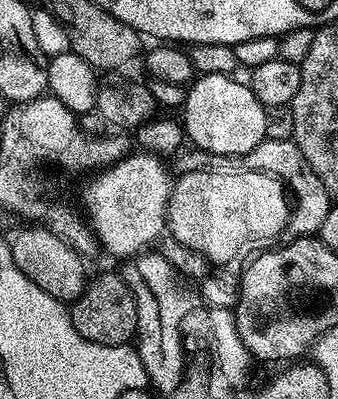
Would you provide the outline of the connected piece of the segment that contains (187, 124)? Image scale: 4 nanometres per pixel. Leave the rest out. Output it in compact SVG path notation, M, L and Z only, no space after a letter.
M210 74L193 79L187 89L182 105L182 123L187 139L195 147L206 150L210 154L219 156L246 156L258 142L266 138L266 109L263 104L254 98L251 87L240 80L236 80L235 75L223 76L222 74Z

